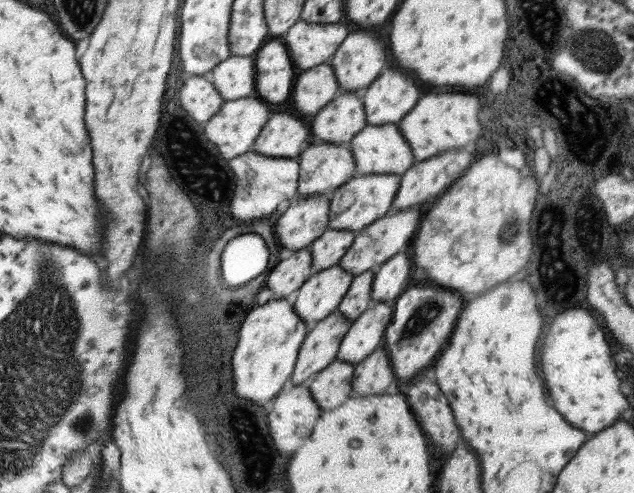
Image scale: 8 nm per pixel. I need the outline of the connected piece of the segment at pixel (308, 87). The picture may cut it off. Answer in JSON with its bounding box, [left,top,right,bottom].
[289,62,338,121]

